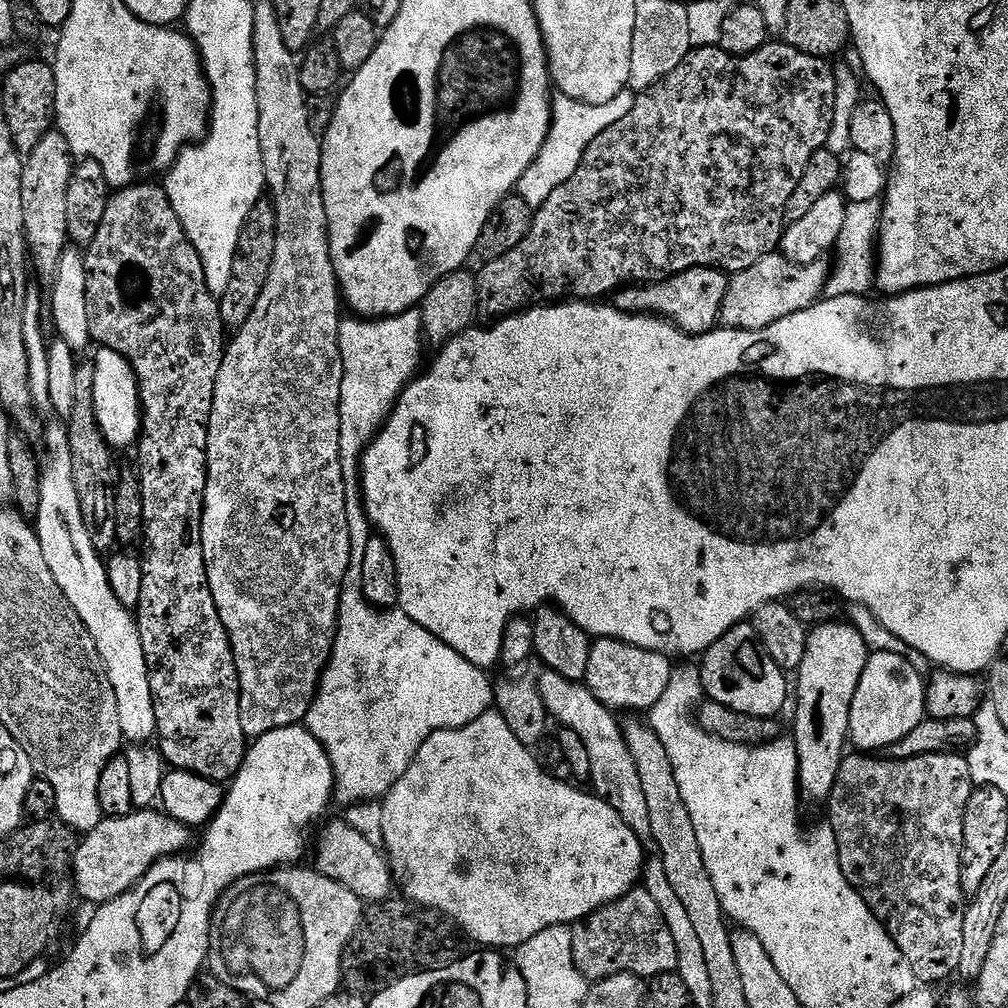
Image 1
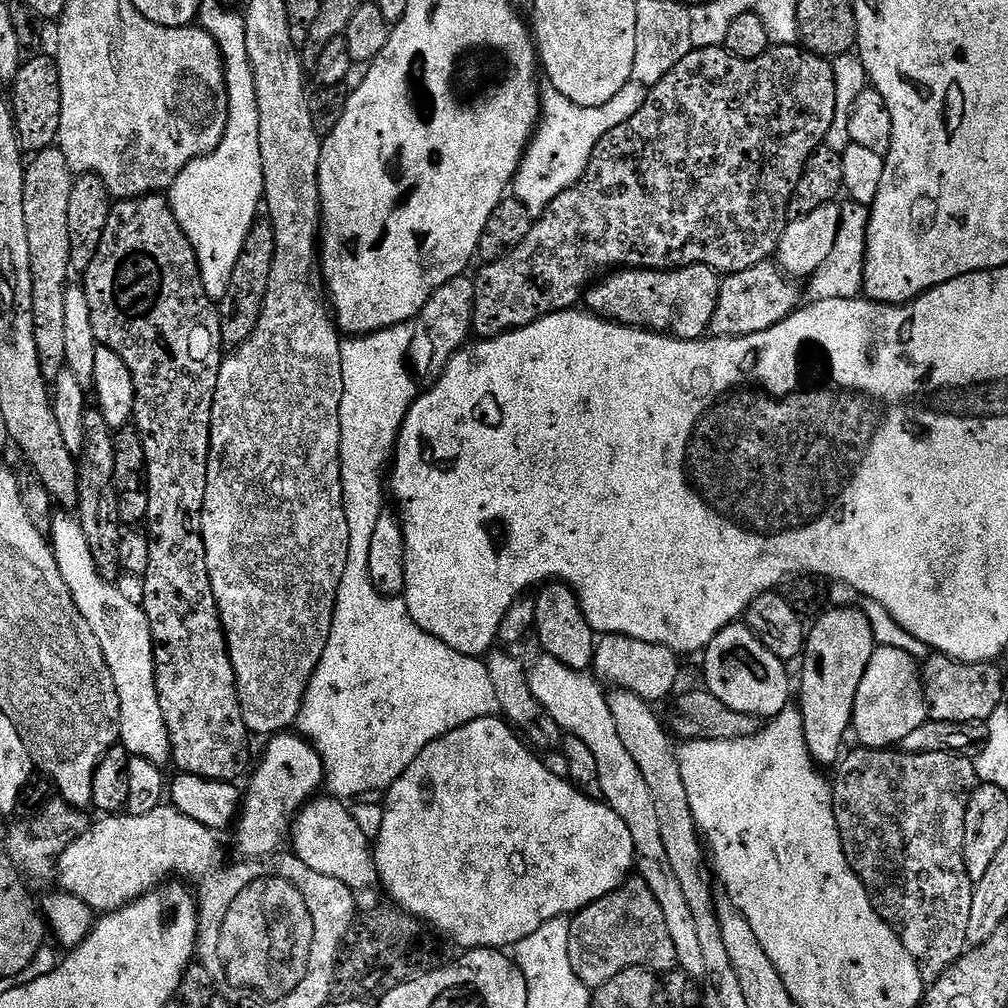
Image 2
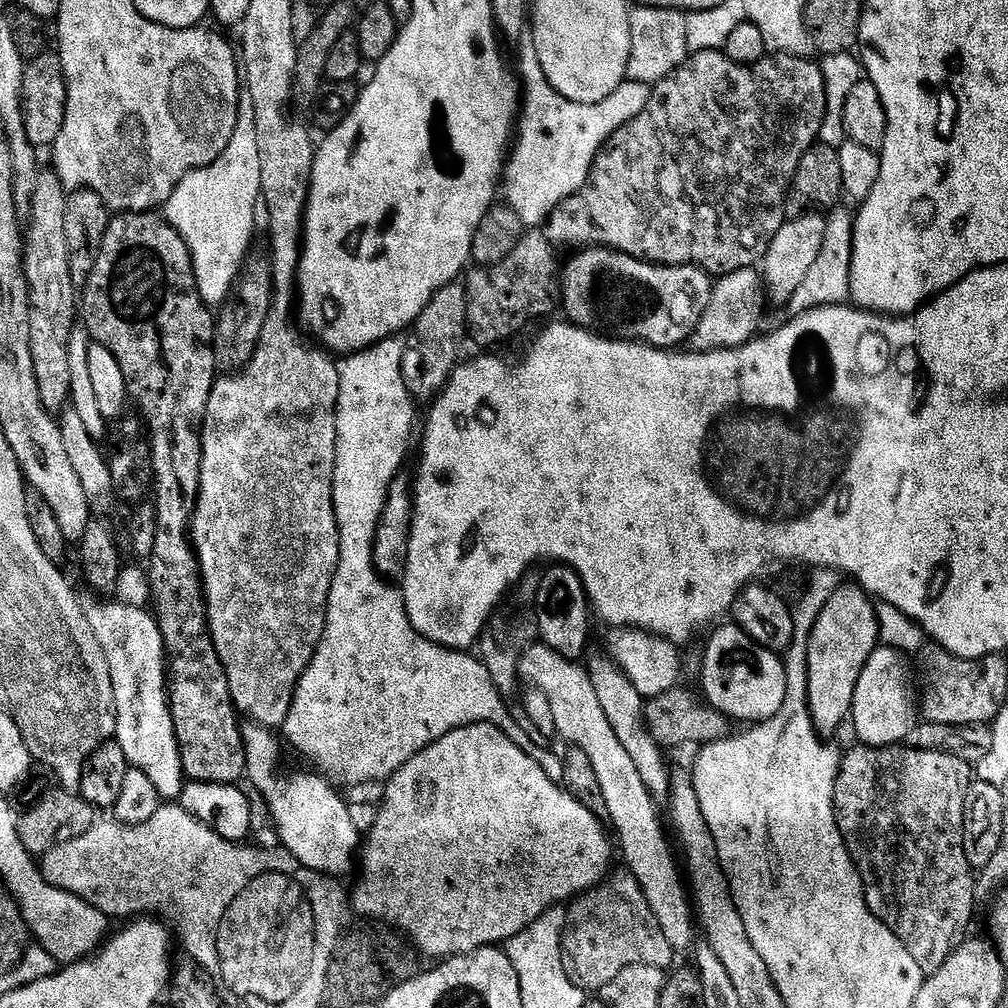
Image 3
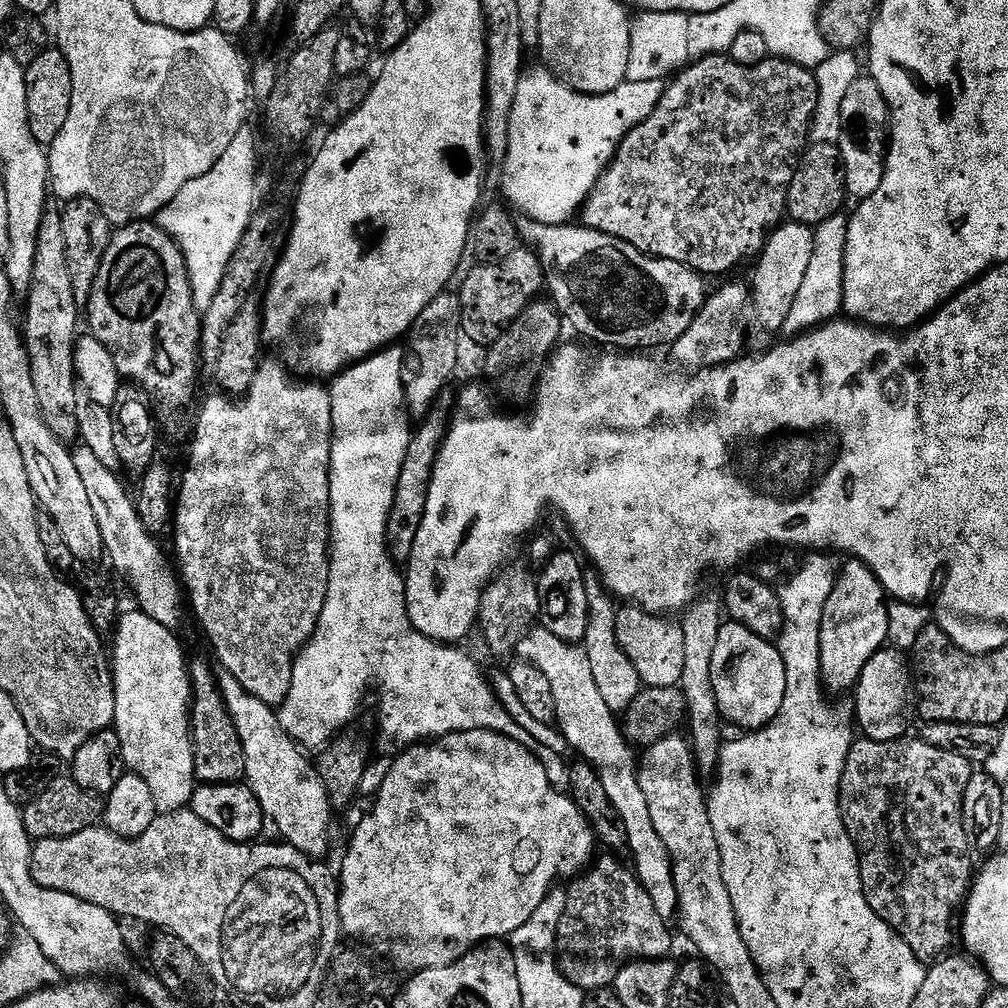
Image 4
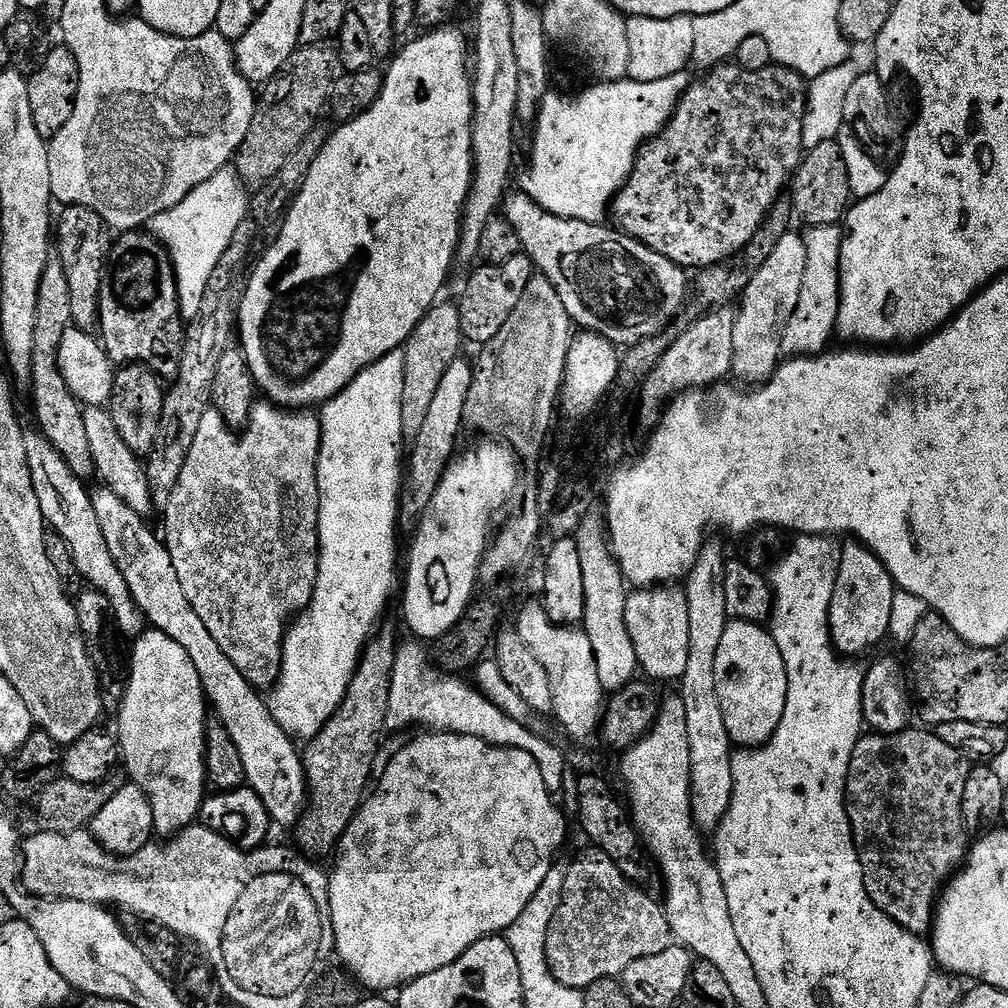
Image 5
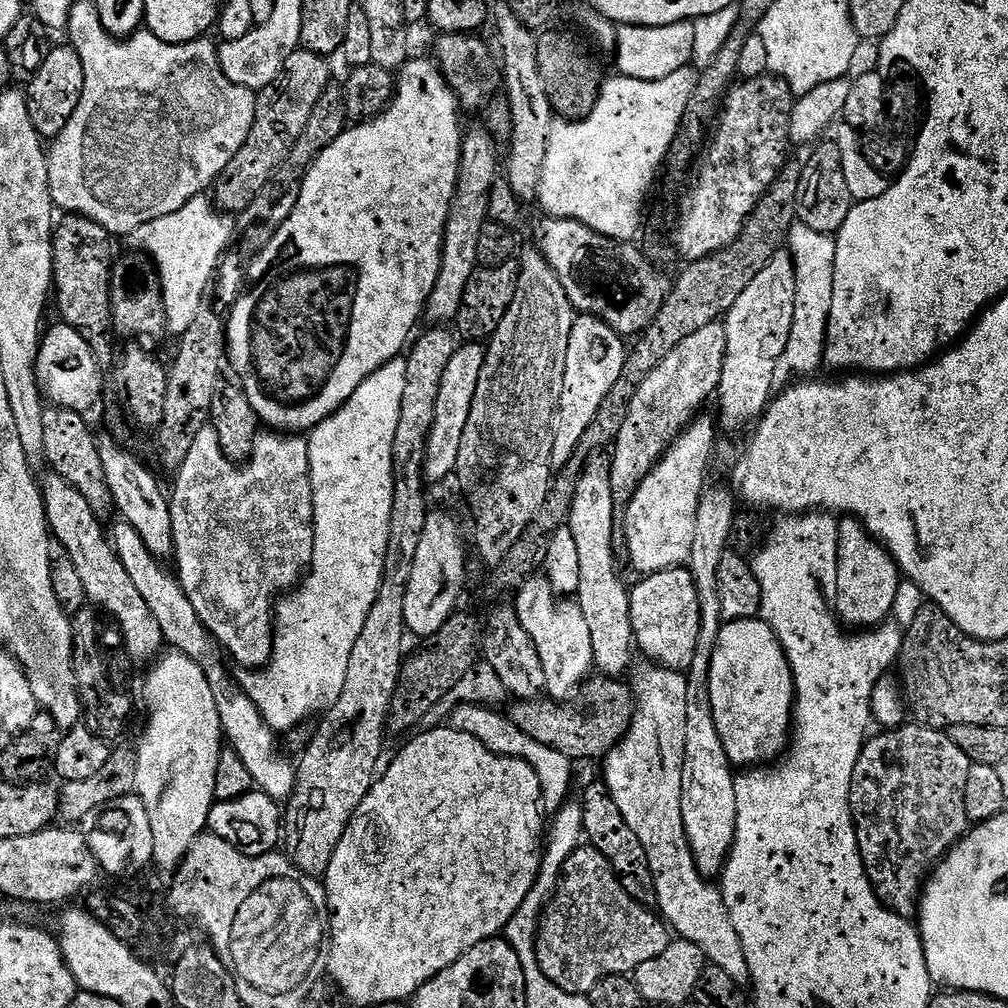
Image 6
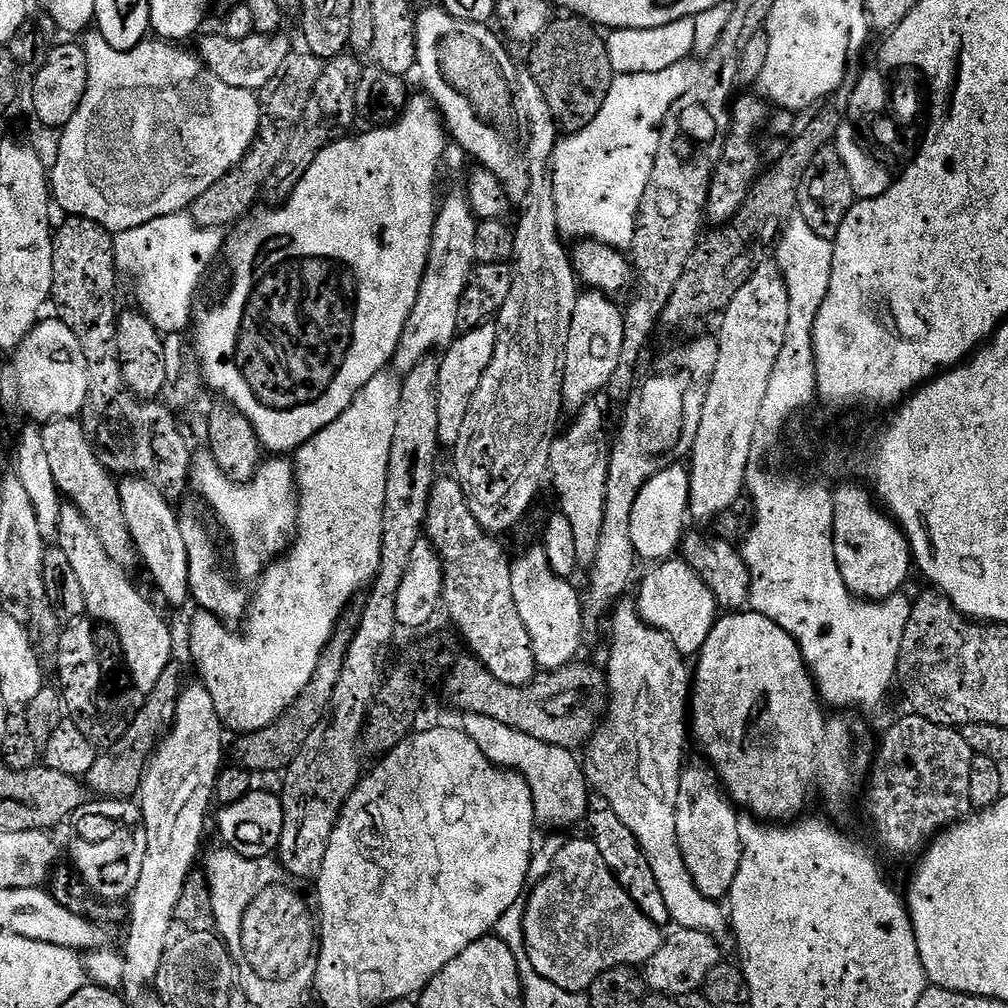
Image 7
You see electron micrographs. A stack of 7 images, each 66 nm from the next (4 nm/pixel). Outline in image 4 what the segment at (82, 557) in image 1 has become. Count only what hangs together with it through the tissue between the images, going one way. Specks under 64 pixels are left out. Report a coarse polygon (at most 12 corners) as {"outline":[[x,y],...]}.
{"outline":[[125,611],[110,667],[127,771],[157,813],[197,790],[177,633]]}

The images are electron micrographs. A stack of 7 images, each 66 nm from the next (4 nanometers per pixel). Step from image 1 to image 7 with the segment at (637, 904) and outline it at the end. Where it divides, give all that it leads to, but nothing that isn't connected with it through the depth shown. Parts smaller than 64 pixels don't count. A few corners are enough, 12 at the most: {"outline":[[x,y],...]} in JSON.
{"outline":[[591,838],[524,905],[530,966],[567,992],[664,944]]}

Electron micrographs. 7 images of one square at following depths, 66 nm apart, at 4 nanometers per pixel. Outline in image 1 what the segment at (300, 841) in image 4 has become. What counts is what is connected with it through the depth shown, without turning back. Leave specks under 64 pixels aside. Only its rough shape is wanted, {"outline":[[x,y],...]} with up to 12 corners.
{"outline":[[347,819],[319,829],[316,871],[365,902],[389,899],[385,853]]}

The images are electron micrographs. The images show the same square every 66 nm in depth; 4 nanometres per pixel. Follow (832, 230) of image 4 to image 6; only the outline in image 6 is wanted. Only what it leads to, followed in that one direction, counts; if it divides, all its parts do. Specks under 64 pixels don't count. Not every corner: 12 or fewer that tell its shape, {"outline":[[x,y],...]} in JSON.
{"outline":[[798,220],[790,339],[778,364],[822,366],[836,241]]}

